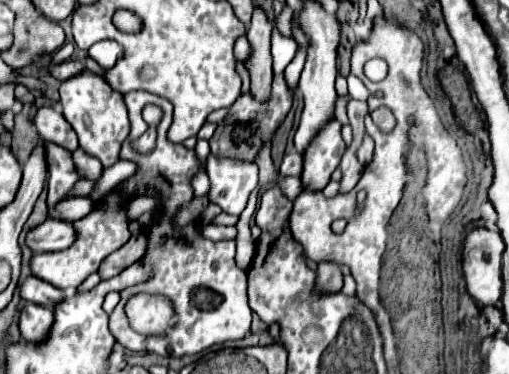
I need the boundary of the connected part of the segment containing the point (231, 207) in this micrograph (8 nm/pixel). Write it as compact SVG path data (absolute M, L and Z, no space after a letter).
M210 153L208 159L206 159L206 173L208 173L210 183L212 183L208 199L212 203L220 205L222 211L226 211L230 215L240 215L246 207L248 195L258 185L258 167L256 167L256 163L230 161L230 157L214 157L214 153Z

